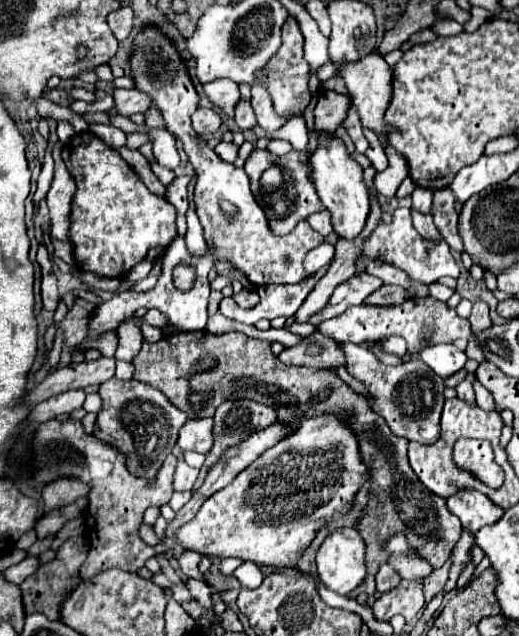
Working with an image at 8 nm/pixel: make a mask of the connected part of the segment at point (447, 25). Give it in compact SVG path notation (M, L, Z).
M438 20L432 28L440 36L456 36L462 32L462 24L458 24L456 20Z

